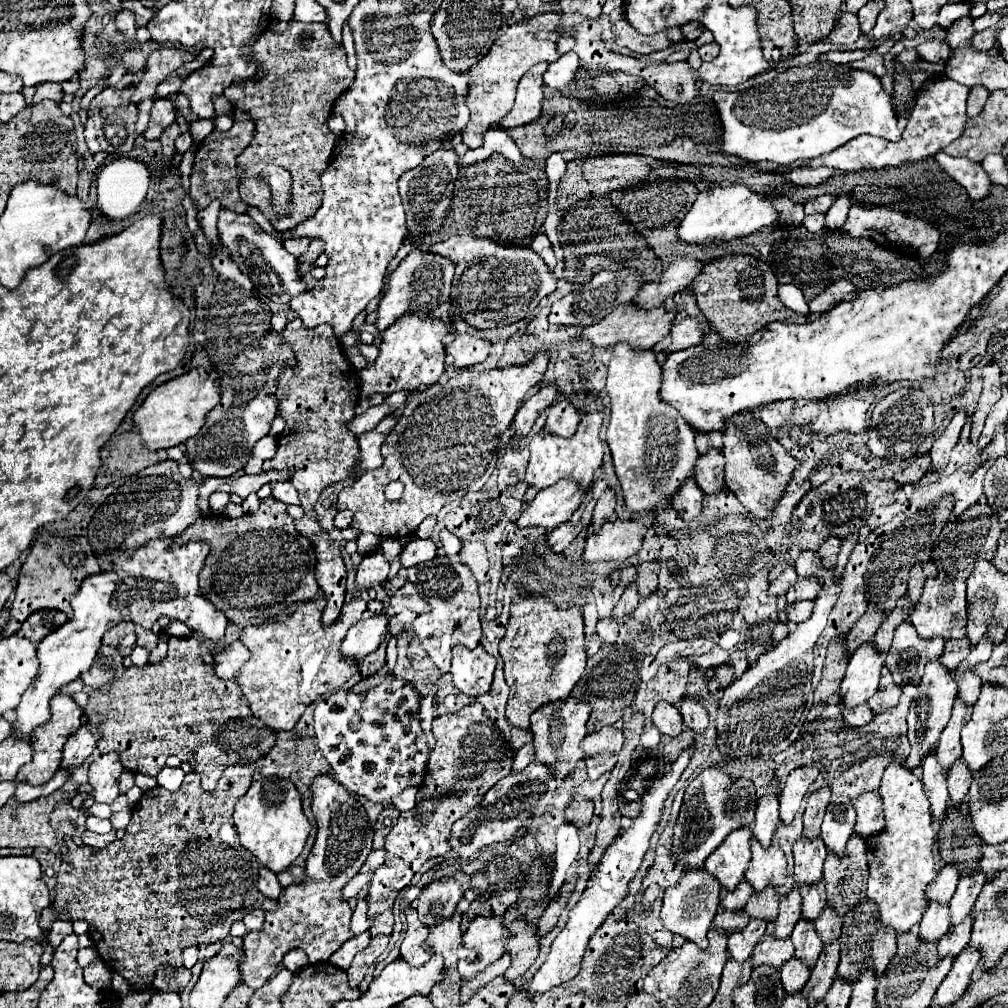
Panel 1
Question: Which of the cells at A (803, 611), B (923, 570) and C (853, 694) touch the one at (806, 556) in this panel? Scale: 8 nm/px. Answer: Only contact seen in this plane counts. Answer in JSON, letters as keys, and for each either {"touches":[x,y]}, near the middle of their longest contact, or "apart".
{"A":"apart","B":"apart","C":"apart"}

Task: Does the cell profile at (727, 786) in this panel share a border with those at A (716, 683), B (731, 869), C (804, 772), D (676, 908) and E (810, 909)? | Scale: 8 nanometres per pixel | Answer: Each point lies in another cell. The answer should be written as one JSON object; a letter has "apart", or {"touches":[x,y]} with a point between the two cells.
{"A":"apart","B":{"touches":[722,841]},"C":"apart","D":{"touches":[693,869]},"E":"apart"}

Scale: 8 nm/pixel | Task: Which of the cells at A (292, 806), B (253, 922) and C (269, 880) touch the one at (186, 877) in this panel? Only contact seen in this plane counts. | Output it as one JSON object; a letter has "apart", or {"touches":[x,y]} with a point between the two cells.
{"A":{"touches":[236,830]},"B":{"touches":[253,910]},"C":{"touches":[258,886]}}

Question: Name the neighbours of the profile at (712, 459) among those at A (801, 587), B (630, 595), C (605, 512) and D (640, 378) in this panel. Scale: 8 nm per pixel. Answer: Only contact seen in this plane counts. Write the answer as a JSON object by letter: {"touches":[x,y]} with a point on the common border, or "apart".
{"A":"apart","B":"apart","C":"apart","D":{"touches":[695,465]}}

